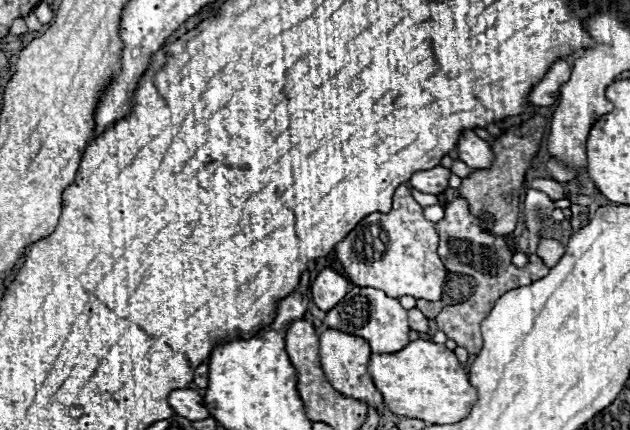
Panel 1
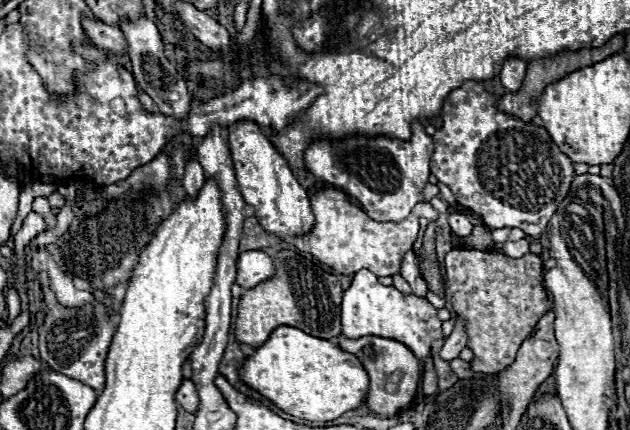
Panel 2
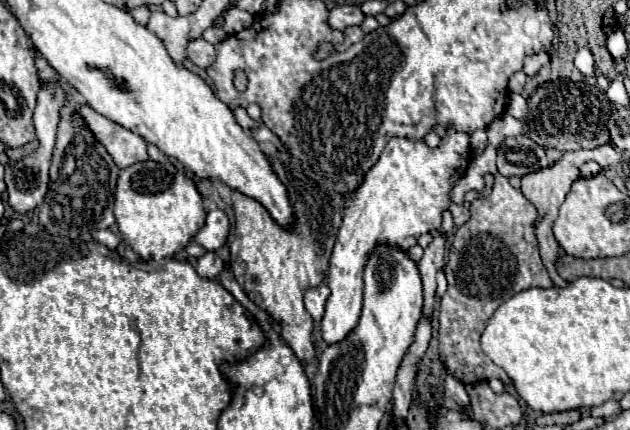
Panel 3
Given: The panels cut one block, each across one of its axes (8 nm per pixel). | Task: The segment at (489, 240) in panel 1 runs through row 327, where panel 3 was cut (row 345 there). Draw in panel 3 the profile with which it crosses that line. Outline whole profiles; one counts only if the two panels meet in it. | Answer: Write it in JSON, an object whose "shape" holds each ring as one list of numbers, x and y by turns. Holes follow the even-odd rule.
{"shape":[[498,174,492,194,474,200,470,214,472,218,454,232,450,260,444,266,448,290,440,300,438,352,444,356,444,366,464,386,480,384,490,378,512,386,508,374,480,350,480,336,502,302,528,288,554,286,538,256,534,226,538,212,520,190,514,190,508,180]]}

